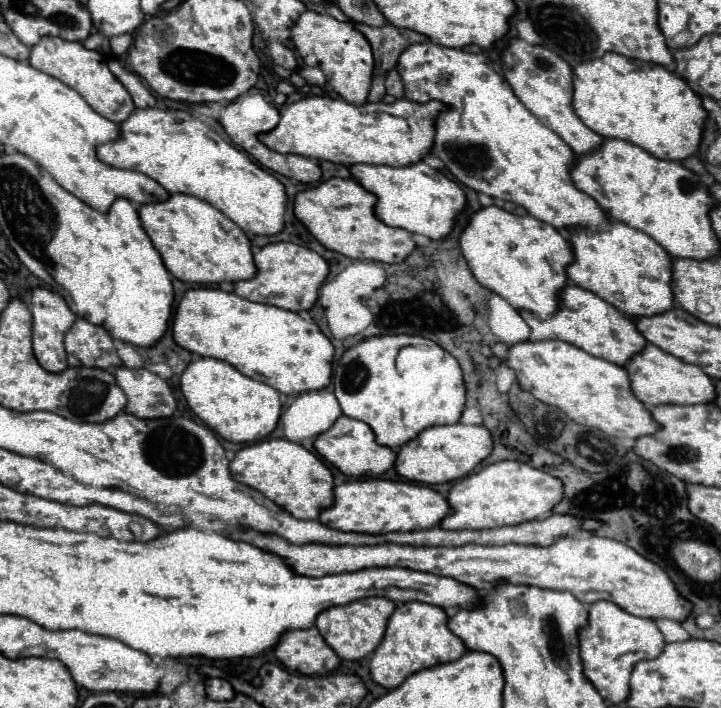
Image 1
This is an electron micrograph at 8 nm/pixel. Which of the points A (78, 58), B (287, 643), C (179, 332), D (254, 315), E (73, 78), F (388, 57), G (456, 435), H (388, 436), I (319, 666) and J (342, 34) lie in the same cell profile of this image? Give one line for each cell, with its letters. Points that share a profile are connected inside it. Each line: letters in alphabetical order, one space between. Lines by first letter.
A E
B I
C D
F
G
H
J

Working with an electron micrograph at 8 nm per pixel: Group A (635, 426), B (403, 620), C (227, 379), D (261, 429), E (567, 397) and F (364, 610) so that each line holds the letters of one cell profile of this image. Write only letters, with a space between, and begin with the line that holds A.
A E
B
C D
F

